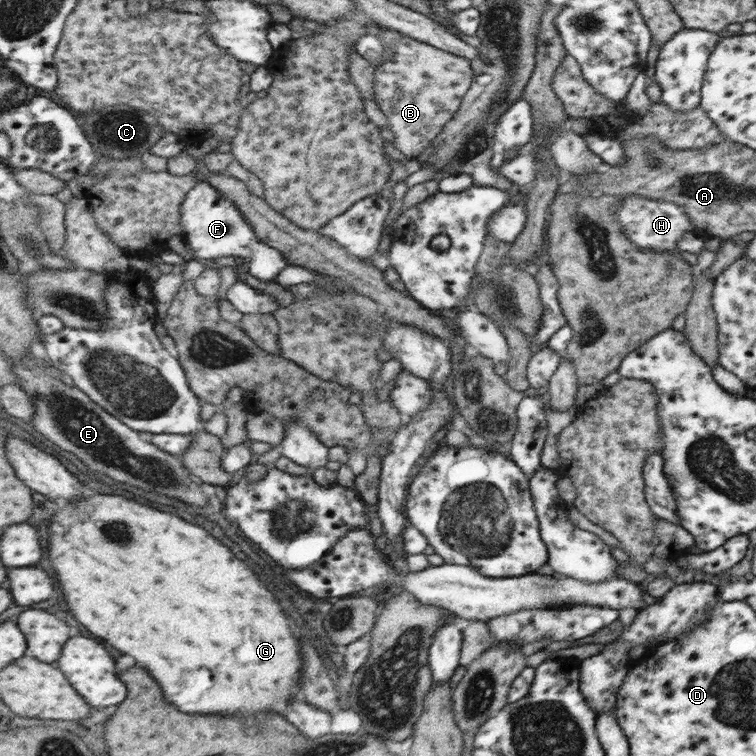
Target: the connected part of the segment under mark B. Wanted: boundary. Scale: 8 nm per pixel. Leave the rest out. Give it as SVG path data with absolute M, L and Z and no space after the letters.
M380 26L376 29L375 35L379 36L386 49L392 48L394 54L377 67L375 102L387 118L388 128L394 135L394 146L406 156L416 158L456 116L465 94L475 82L472 61L397 31Z

